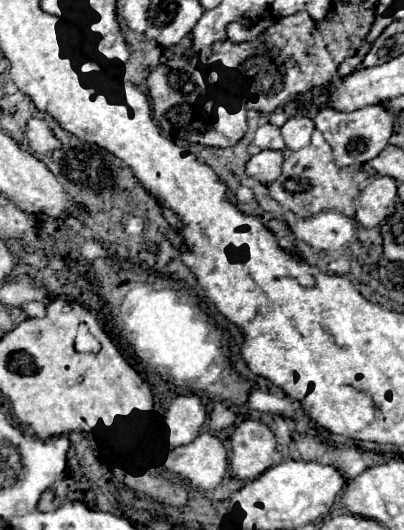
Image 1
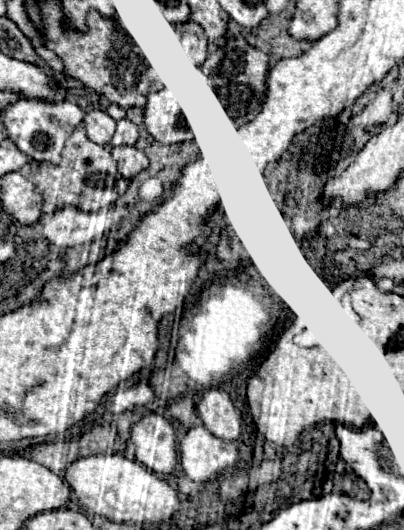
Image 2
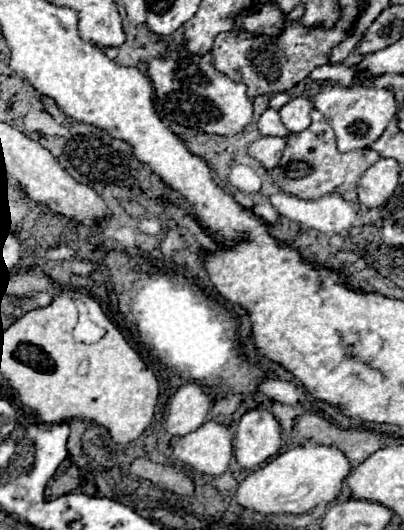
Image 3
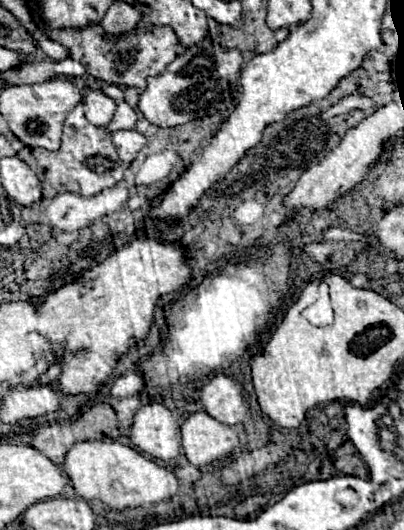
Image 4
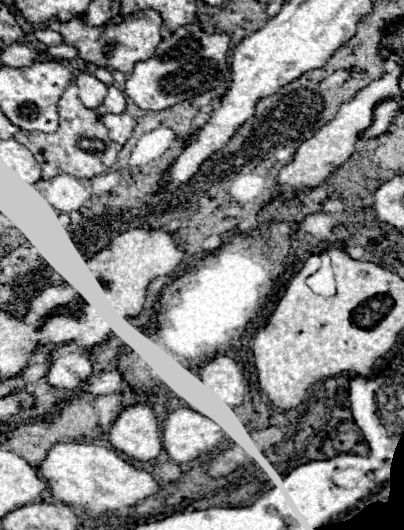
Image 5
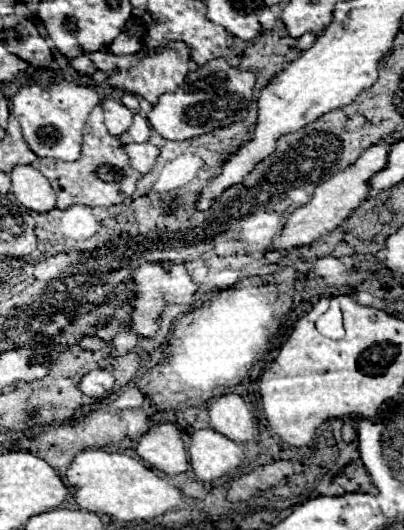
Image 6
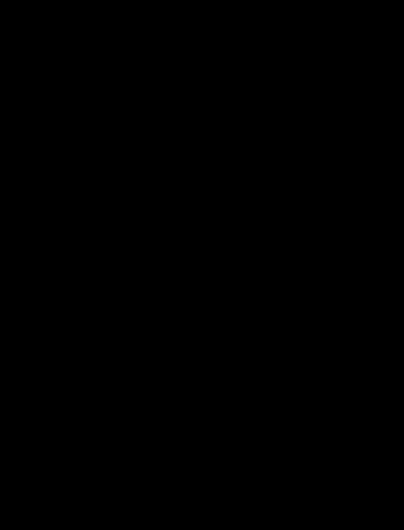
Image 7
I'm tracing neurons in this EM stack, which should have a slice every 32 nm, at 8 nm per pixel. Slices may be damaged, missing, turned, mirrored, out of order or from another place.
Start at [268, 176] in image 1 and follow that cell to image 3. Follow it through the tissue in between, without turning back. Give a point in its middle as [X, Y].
[267, 149]

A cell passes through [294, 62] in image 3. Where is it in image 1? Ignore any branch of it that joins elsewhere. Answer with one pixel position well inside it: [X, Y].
[295, 56]

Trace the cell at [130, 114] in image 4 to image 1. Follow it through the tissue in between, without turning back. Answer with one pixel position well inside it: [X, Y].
[268, 137]

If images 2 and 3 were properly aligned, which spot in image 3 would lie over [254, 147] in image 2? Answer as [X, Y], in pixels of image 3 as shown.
[172, 157]

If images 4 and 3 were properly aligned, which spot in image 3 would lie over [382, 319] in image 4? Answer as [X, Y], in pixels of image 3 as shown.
[24, 341]

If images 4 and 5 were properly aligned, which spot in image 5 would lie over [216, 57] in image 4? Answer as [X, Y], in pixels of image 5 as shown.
[204, 37]

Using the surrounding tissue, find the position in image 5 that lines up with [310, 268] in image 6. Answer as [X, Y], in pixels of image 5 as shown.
[299, 226]

